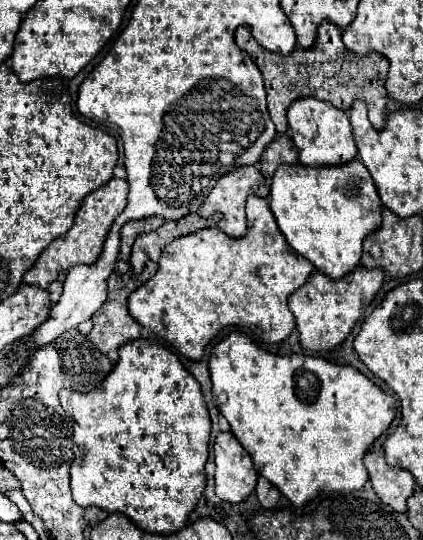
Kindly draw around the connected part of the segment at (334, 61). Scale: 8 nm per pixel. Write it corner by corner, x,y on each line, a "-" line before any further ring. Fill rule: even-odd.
323,22
319,26
317,42
313,48
295,48
289,56
267,52
257,44
257,40
251,36
249,28
237,28
235,30
235,42
241,50
245,50
257,68
261,70
265,78
265,90
267,90
267,106
269,116
277,128
279,134
285,134
289,130
287,126
287,108
299,100
299,98
319,98
325,102
331,102
339,110
351,110
355,100
363,100
369,108
369,122
375,130
383,130
385,126
385,104
387,104
387,92
385,92
385,80
389,62
385,56
377,56
375,52
369,52
369,56
353,56
347,52
347,48
341,42
341,30
331,24

